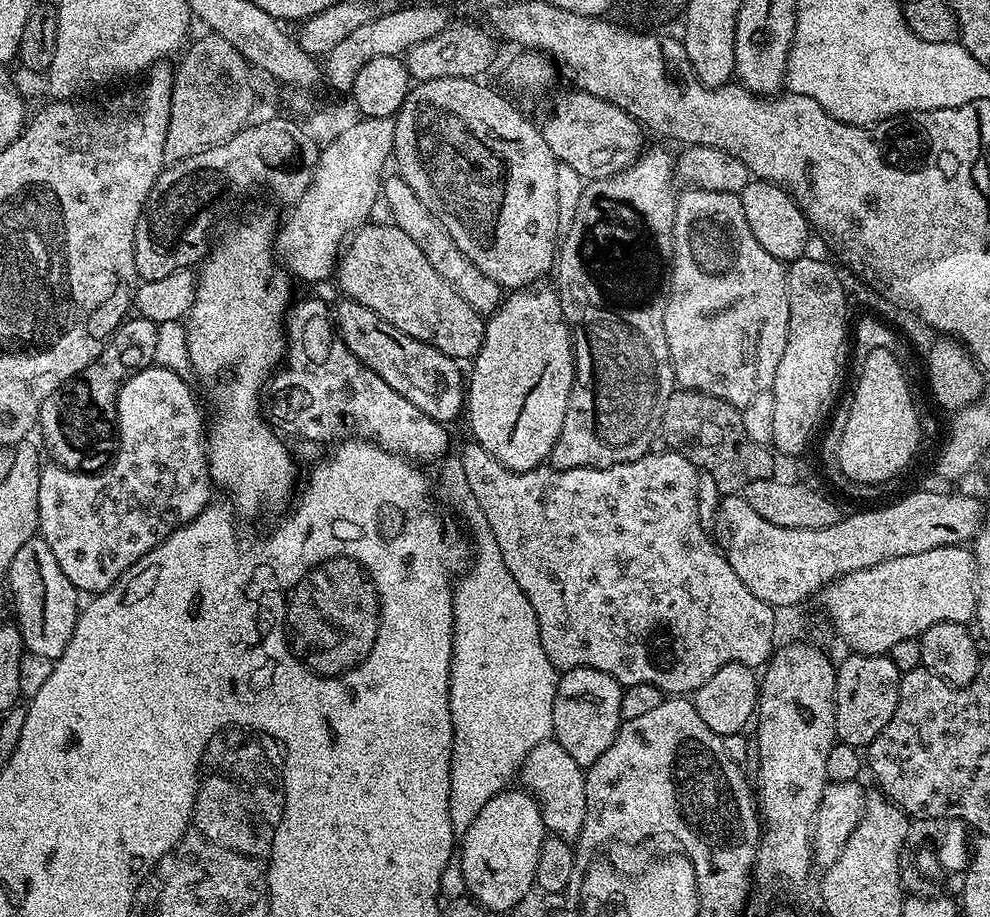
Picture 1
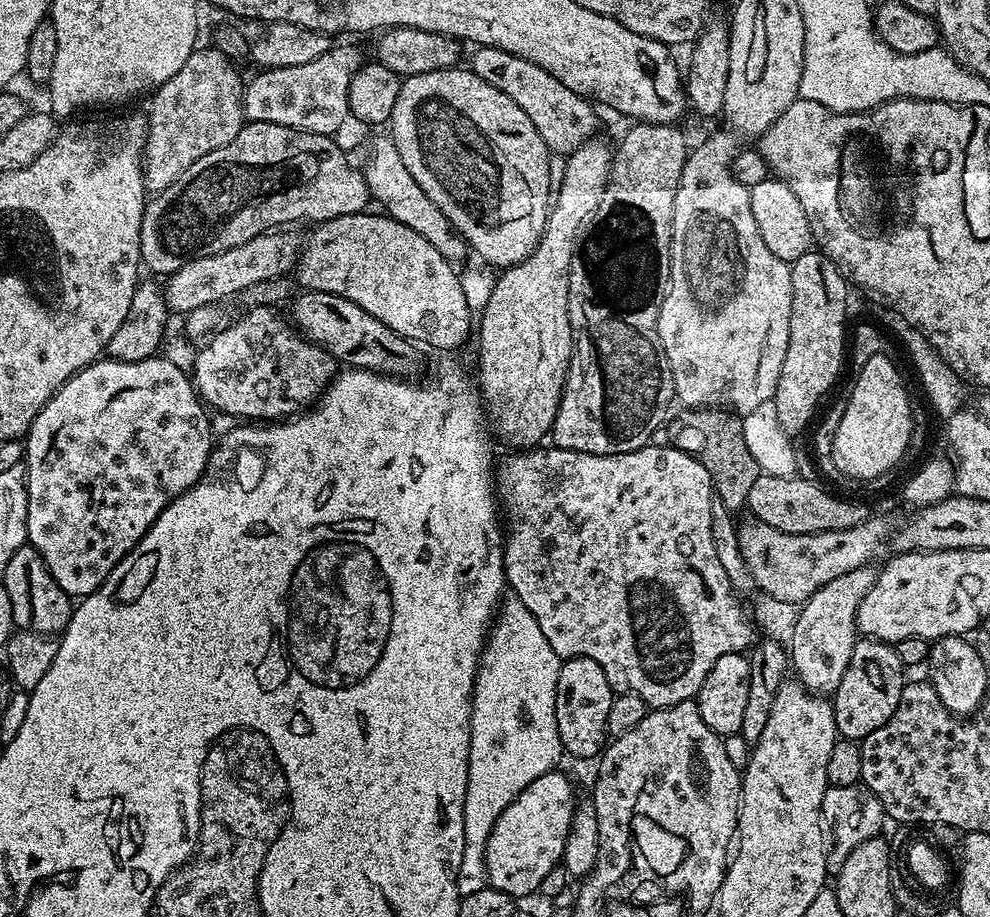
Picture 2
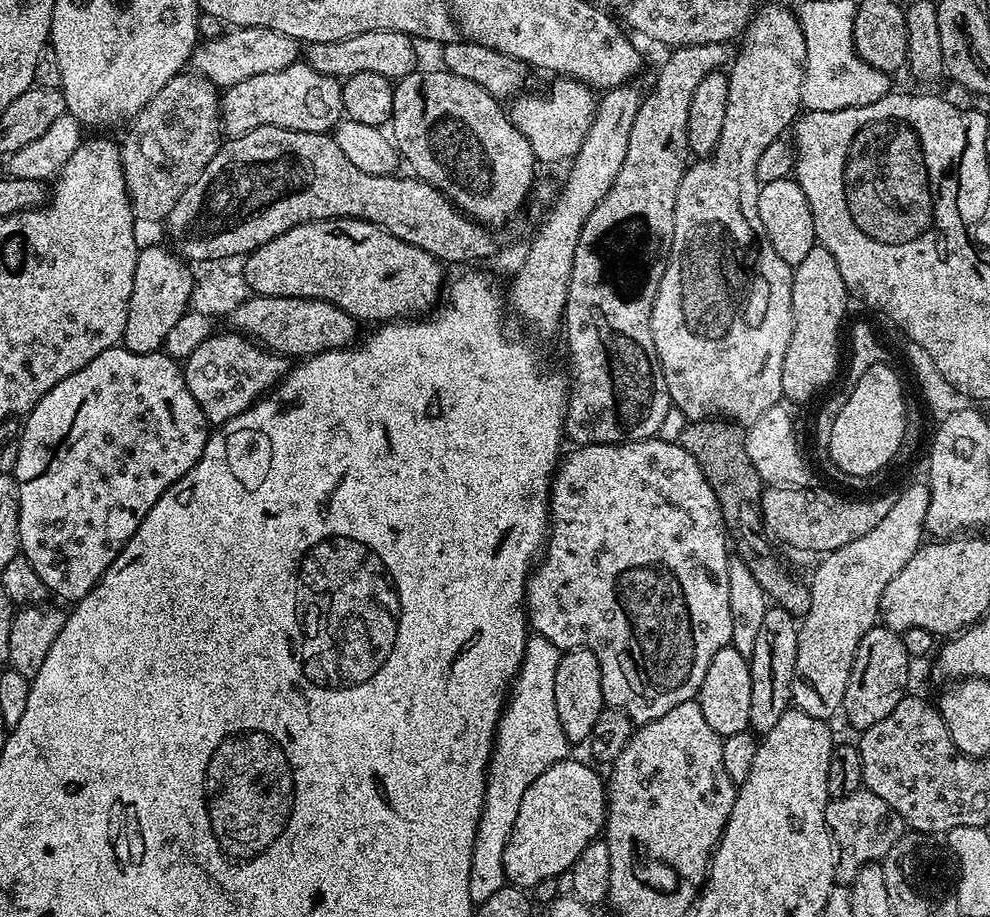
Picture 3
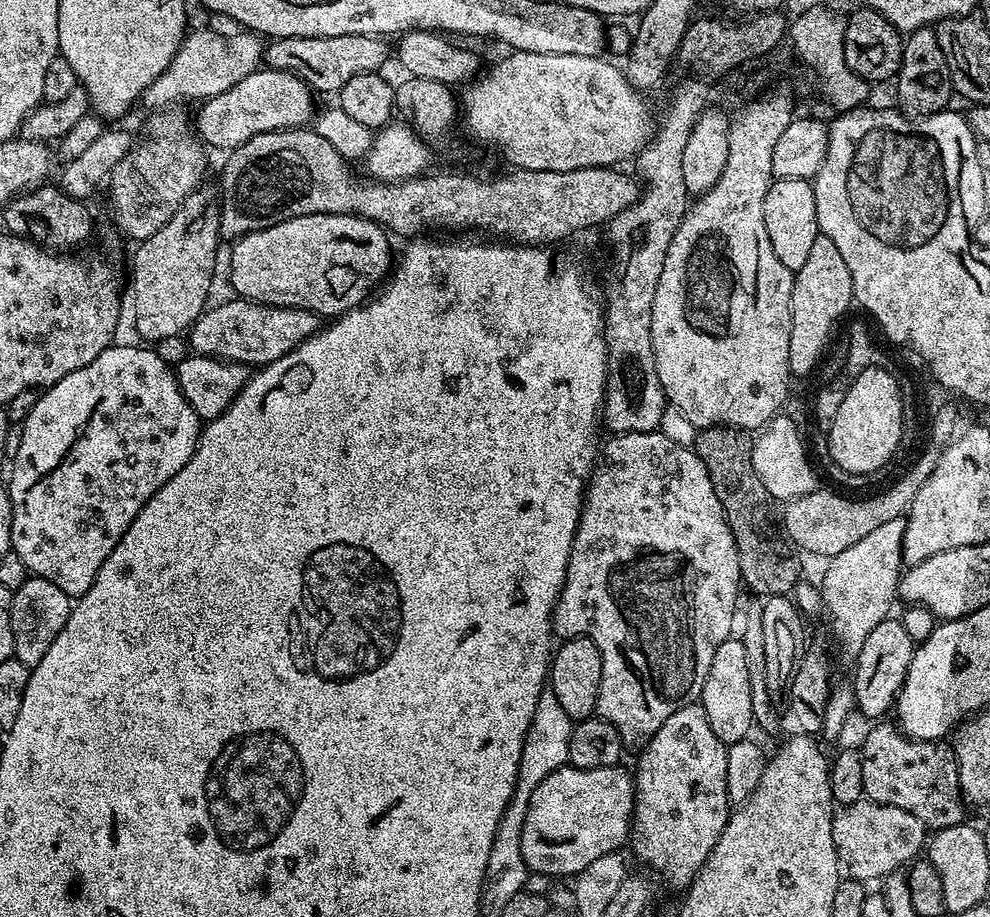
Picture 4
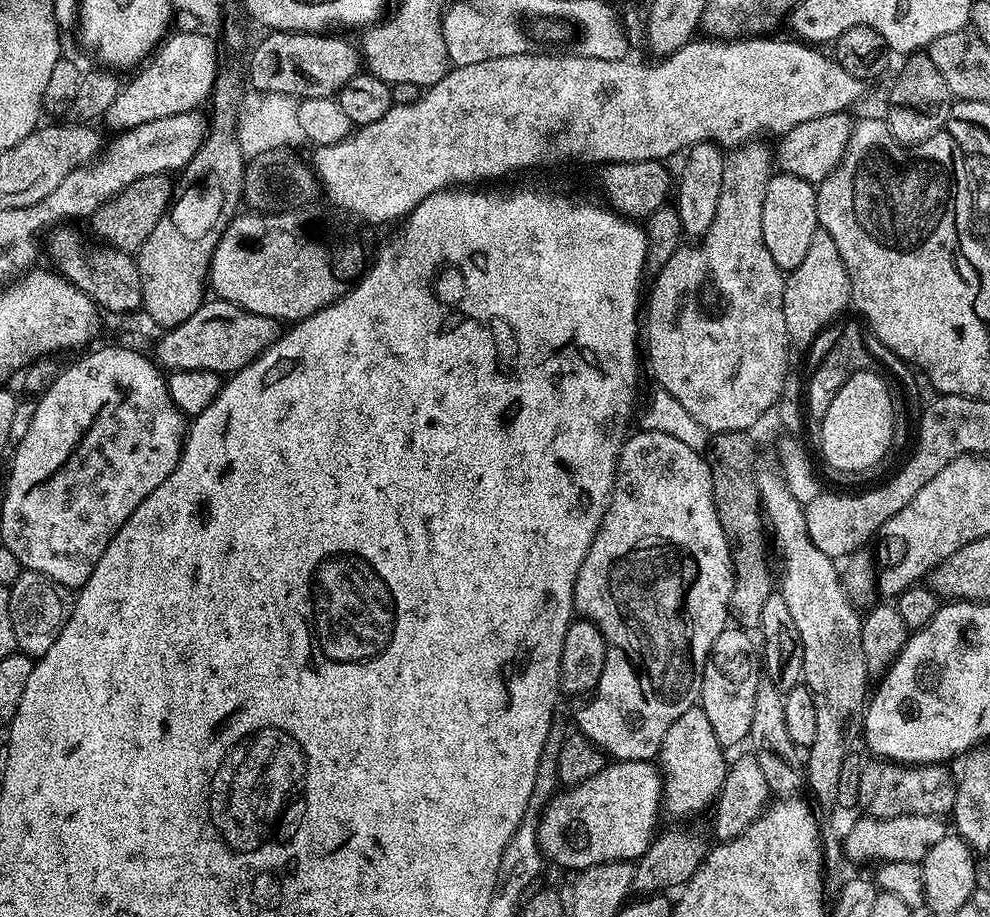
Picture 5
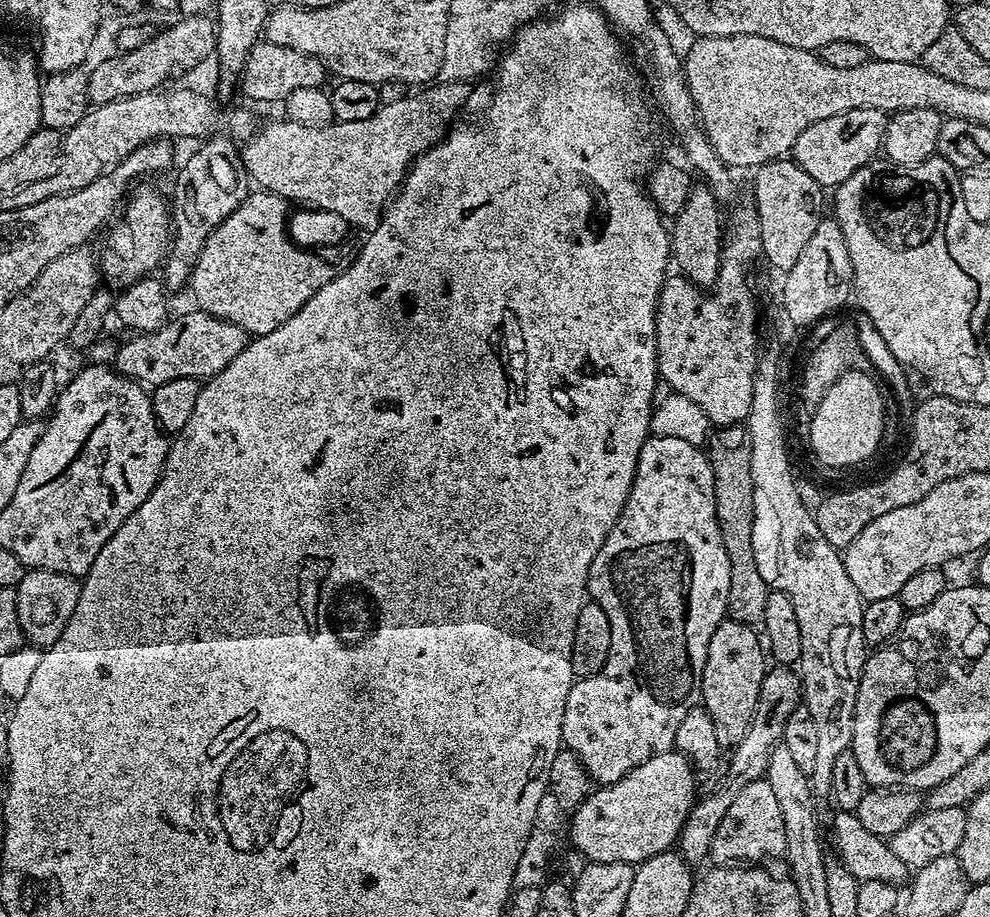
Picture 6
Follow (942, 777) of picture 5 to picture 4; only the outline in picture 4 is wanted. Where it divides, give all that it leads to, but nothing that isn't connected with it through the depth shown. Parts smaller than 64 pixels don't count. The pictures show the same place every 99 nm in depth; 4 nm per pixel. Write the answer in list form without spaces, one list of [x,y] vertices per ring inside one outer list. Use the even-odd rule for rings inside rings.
[[[876,722],[872,729],[864,736],[864,745],[859,745],[858,751],[862,758],[862,786],[864,796],[869,800],[898,806],[898,810],[906,810],[914,814],[924,823],[925,829],[935,830],[965,823],[964,808],[966,801],[960,792],[960,779],[958,778],[958,762],[952,753],[951,743],[938,740],[915,740],[904,735],[895,723]]]

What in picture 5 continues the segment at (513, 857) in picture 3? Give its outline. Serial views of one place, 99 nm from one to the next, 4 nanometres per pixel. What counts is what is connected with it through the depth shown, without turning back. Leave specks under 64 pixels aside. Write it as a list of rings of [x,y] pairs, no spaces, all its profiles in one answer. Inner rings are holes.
[[[617,760],[605,763],[601,772],[594,774],[594,778],[586,778],[586,782],[571,785],[561,796],[549,802],[544,813],[539,813],[536,844],[540,848],[541,857],[547,863],[557,863],[567,870],[583,870],[619,860],[639,860],[657,835],[656,823],[662,817],[663,794],[664,782],[659,767],[653,761]]]

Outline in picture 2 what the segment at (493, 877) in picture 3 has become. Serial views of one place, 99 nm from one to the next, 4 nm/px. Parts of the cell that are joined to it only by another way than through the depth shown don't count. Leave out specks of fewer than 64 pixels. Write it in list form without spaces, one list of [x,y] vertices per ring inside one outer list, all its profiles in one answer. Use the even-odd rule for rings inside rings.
[[[513,595],[501,603],[489,629],[484,650],[480,653],[480,667],[476,670],[476,685],[472,691],[472,724],[470,725],[470,762],[466,780],[466,806],[464,807],[464,845],[462,862],[458,865],[458,894],[461,898],[478,894],[478,890],[489,887],[486,874],[486,842],[494,822],[542,774],[553,771],[562,757],[558,718],[556,717],[556,695],[558,694],[558,674],[562,658],[554,654],[546,634],[538,626],[534,614],[522,606]]]

